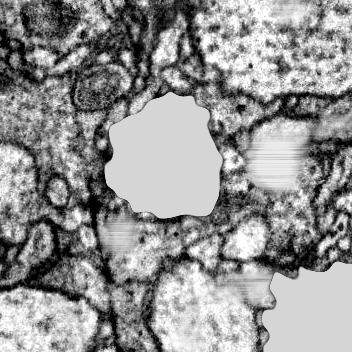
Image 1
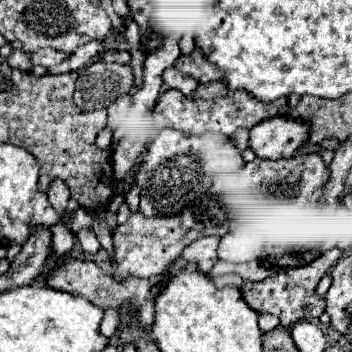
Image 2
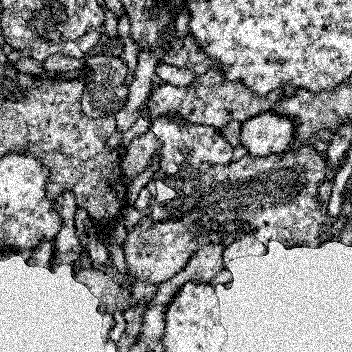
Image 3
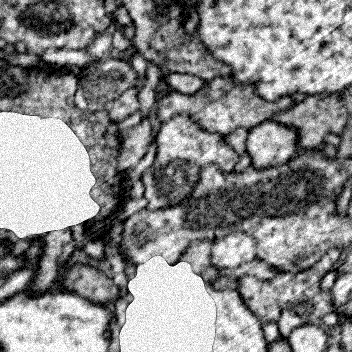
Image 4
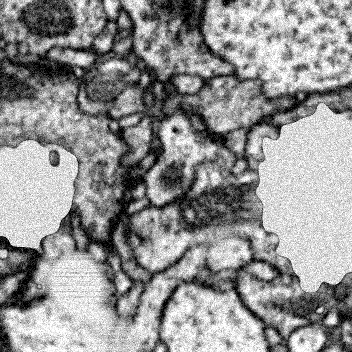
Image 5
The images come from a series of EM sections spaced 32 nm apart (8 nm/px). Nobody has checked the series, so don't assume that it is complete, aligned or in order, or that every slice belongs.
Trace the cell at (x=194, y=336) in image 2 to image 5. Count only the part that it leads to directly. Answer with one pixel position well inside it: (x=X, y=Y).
(x=209, y=334)

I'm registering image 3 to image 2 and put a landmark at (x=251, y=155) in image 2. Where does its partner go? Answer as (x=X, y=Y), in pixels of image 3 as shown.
(x=244, y=148)

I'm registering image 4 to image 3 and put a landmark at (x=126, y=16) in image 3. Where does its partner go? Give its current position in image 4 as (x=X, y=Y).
(x=133, y=23)

